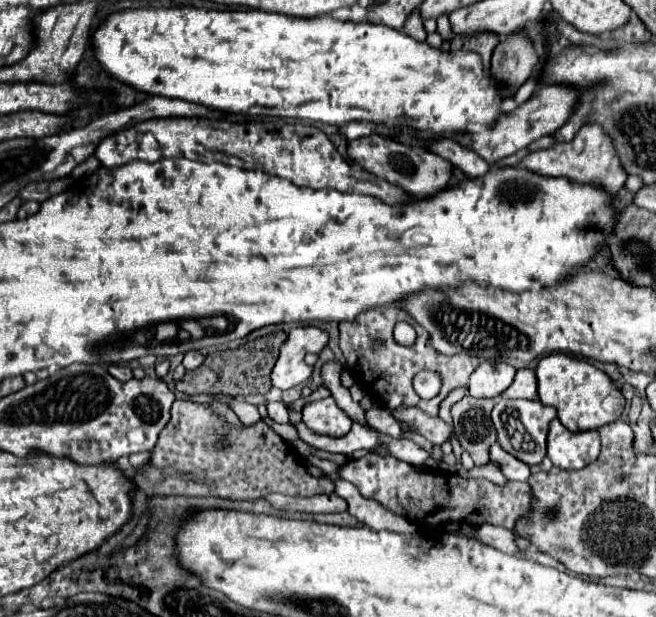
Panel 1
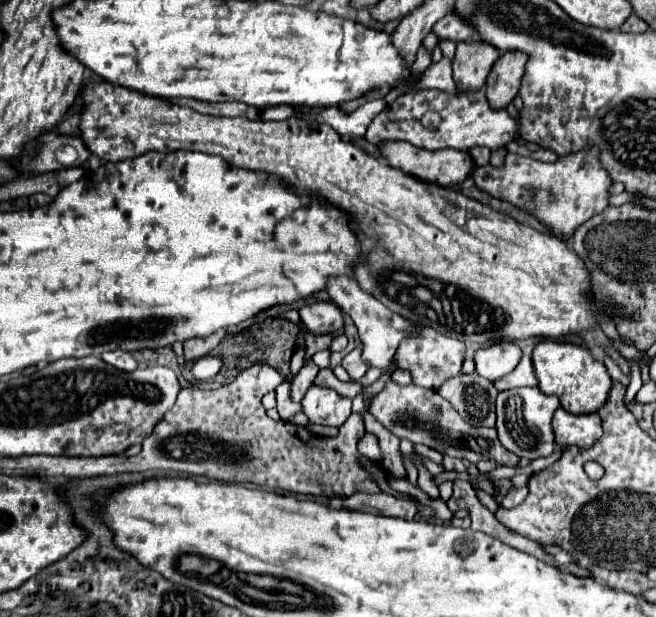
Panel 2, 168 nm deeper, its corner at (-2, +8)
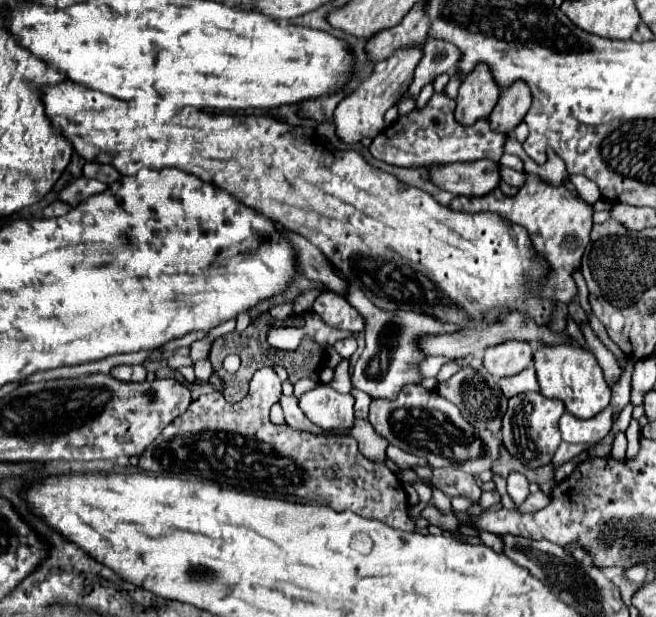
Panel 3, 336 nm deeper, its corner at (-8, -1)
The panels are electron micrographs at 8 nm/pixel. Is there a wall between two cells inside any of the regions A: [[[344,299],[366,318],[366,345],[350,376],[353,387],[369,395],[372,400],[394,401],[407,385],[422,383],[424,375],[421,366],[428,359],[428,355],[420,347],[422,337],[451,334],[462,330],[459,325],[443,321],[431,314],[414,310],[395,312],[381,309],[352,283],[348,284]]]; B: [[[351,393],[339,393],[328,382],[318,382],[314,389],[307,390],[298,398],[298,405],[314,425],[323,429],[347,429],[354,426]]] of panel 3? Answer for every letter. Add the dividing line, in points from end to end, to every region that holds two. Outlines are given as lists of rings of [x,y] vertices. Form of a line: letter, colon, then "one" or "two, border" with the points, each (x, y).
A: one
B: one

